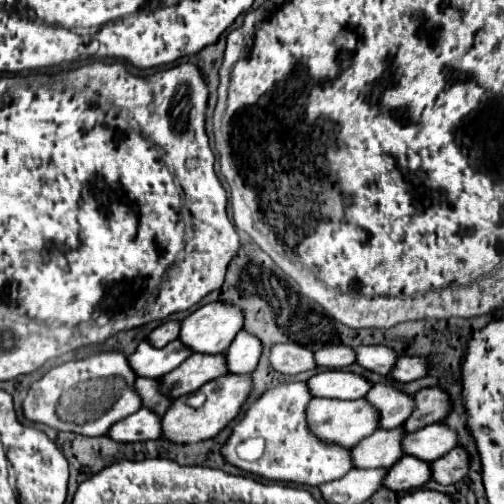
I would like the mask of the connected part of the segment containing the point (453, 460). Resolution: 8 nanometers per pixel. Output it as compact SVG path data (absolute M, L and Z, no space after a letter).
M457 446L443 458L431 462L431 470L433 470L433 480L437 480L439 484L443 486L457 484L469 474L469 454L463 446Z

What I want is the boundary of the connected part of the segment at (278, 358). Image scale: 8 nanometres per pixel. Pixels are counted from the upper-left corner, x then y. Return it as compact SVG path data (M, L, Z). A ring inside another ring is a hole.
M277 344L271 350L271 366L281 374L299 374L317 368L313 352L301 344Z

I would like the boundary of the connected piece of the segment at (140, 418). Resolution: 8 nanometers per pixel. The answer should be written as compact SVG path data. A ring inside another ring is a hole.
M141 408L133 416L119 420L111 430L109 436L117 442L143 442L143 440L157 440L163 436L161 430L161 416L157 416L149 408Z

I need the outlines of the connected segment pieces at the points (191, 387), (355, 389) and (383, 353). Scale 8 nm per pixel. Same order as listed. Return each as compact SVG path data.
M223 352L221 354L193 354L185 360L185 364L181 364L181 368L175 368L173 372L161 378L161 390L167 396L179 398L179 396L197 392L203 384L223 374L225 374Z
M327 370L309 378L309 390L319 398L339 398L339 400L357 400L365 398L373 382L365 380L361 374L345 370Z
M383 344L377 346L357 346L357 362L373 372L379 374L389 374L393 370L393 364L397 364L397 352L393 352L391 348L385 348Z

